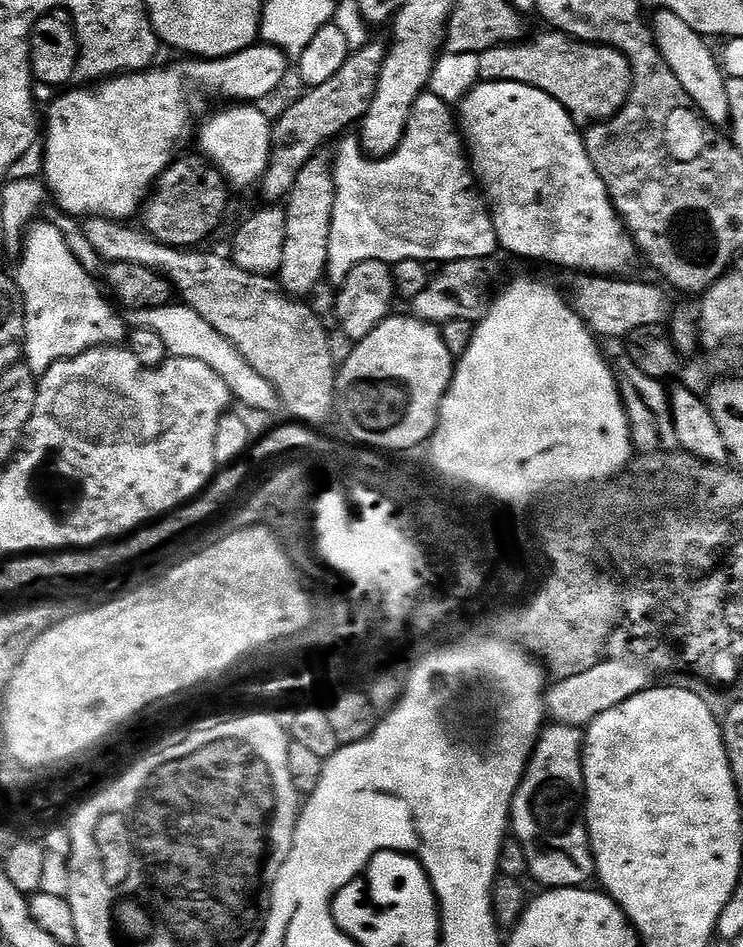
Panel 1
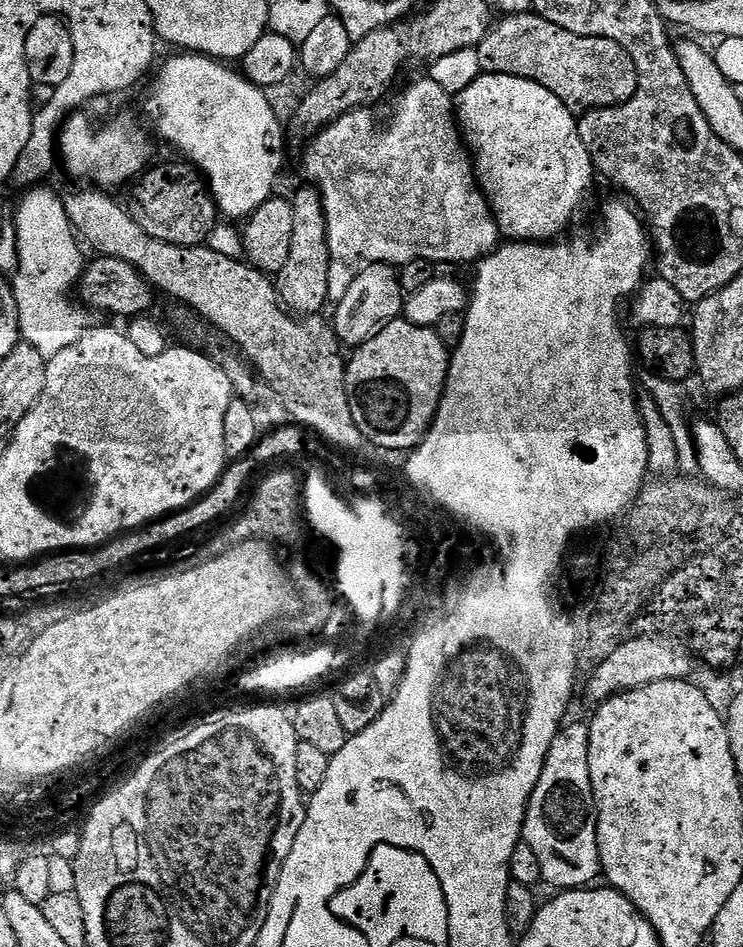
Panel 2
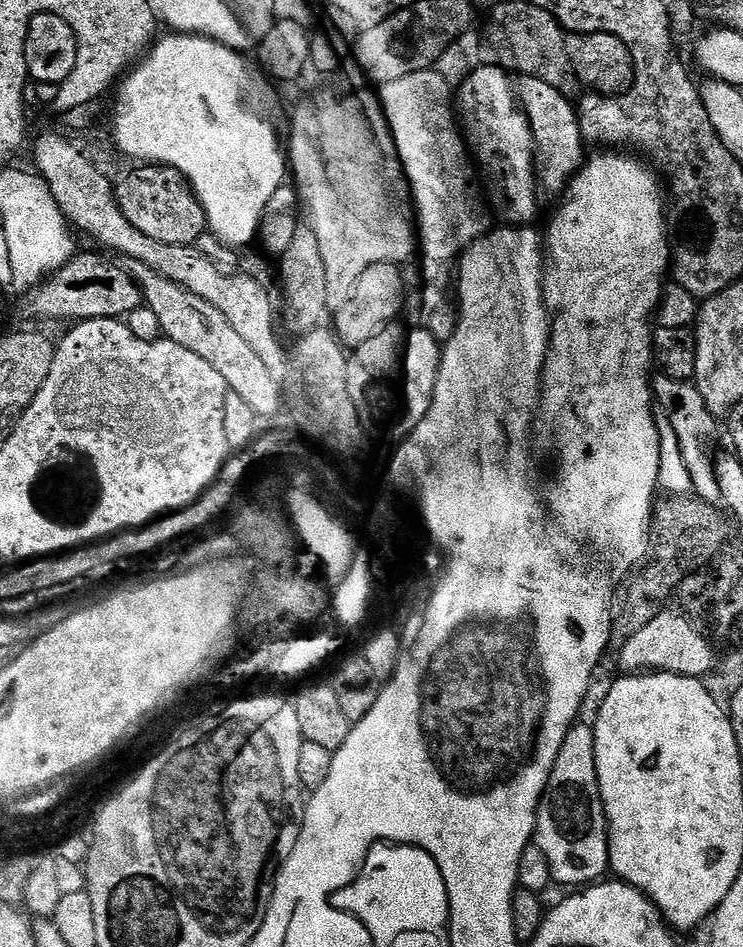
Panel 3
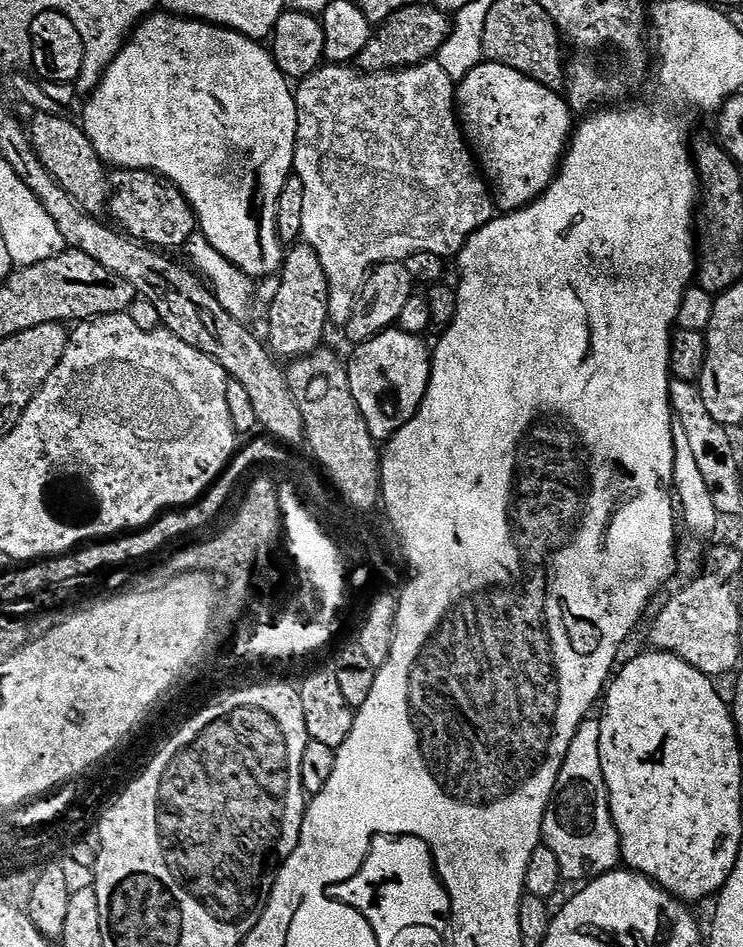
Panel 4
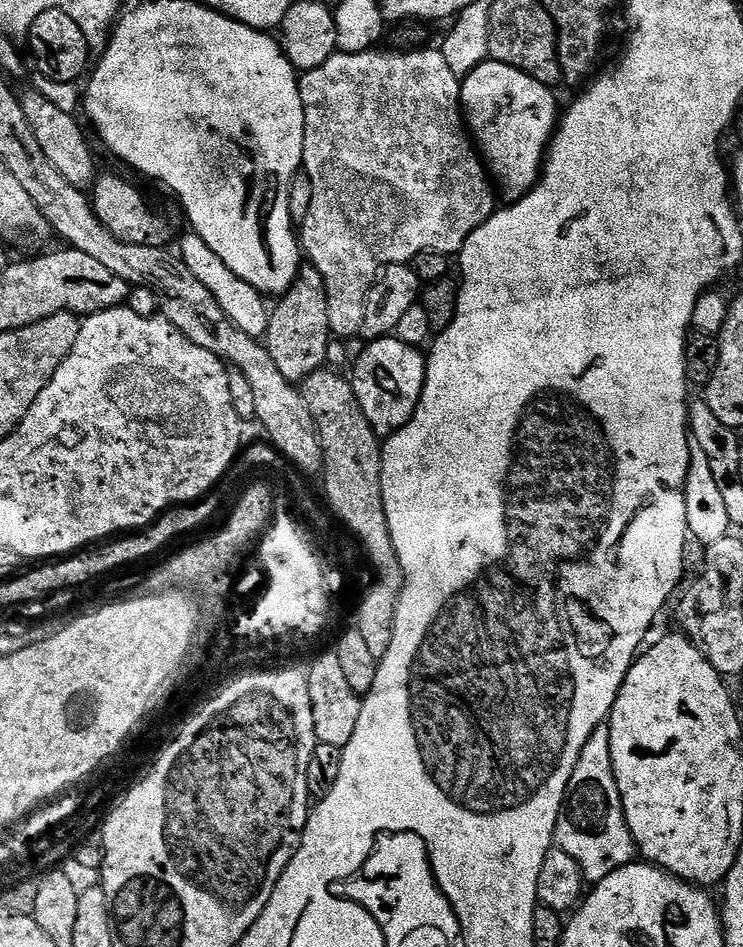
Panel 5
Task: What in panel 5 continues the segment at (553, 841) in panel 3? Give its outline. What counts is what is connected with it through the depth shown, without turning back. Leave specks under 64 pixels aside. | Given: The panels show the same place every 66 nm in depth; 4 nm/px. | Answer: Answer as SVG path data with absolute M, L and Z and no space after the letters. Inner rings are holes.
M607 727L596 728L586 742L574 772L570 774L568 789L556 823L555 847L561 848L574 862L589 885L602 882L614 870L633 863L638 853L636 843L626 826L620 791L610 762L610 740Z

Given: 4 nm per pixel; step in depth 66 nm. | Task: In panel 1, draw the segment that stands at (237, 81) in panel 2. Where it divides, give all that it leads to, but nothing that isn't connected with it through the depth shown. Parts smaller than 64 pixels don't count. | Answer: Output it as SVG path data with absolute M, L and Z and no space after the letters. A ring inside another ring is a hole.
M240 102L240 103L237 103L235 106L228 106L228 107L232 107L232 108L224 108L221 110L221 112L214 113L213 116L210 117L209 120L206 121L205 124L201 126L200 128L200 148L201 149L199 148L199 151L203 153L203 155L207 157L207 159L211 160L213 164L215 164L216 169L219 170L220 173L222 173L222 175L224 175L225 180L228 181L229 185L231 185L233 189L248 188L251 186L251 184L252 184L252 187L259 185L260 181L264 179L264 171L267 170L268 168L268 163L270 162L270 154L272 153L273 121L270 119L270 116L268 120L268 116L266 113L259 112L259 110L256 109L259 107L249 106L247 103L244 103L244 102Z

